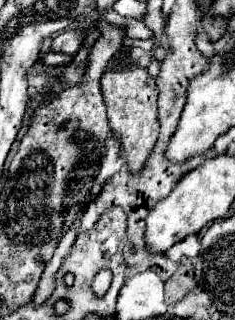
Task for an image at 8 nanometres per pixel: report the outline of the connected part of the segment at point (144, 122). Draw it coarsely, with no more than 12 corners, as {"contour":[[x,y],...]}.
{"contour":[[145,68],[101,78],[109,126],[131,172],[157,142],[157,84]]}

